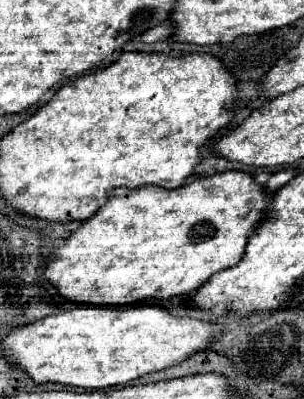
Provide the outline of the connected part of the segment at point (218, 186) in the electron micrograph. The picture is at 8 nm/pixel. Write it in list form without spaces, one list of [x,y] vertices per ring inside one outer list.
[[[223,171],[223,173],[215,173],[209,177],[201,177],[195,179],[183,187],[177,189],[161,189],[161,187],[139,187],[139,191],[127,191],[127,187],[119,187],[115,191],[107,191],[107,203],[103,207],[99,207],[99,211],[95,211],[93,217],[89,217],[87,221],[83,221],[83,225],[73,231],[65,245],[53,249],[53,253],[47,259],[45,265],[45,279],[57,289],[57,293],[69,301],[69,303],[85,303],[85,305],[135,305],[141,303],[145,299],[173,299],[173,297],[187,297],[193,291],[197,291],[213,273],[223,271],[235,263],[239,263],[239,259],[243,257],[245,245],[249,235],[257,229],[257,225],[261,223],[261,213],[269,203],[269,195],[263,191],[261,185],[255,183],[255,179],[243,171]]]

